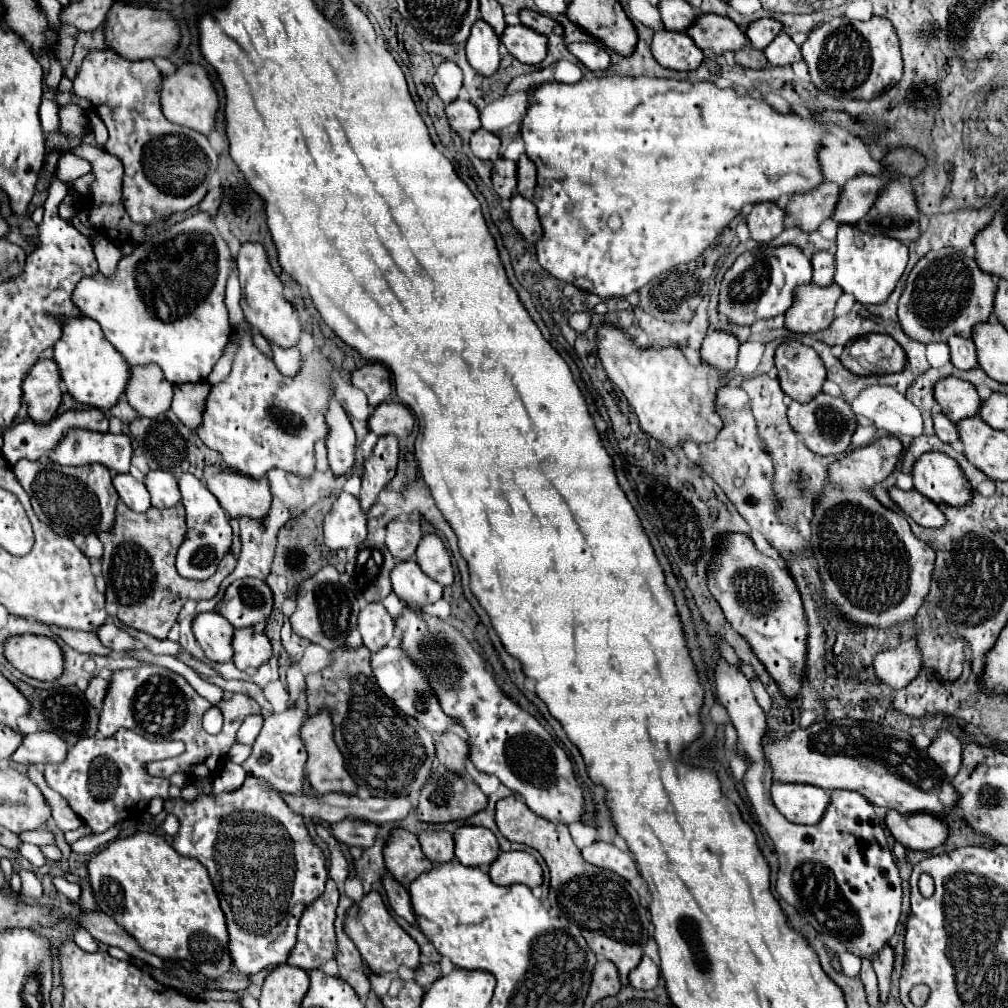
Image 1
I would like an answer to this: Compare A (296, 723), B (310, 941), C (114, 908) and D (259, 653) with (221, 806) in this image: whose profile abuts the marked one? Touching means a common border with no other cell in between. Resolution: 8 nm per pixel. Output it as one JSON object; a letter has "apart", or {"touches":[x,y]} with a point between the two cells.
{"A":{"touches":[266,780]},"B":{"touches":[302,913]},"C":{"touches":[216,896]},"D":"apart"}

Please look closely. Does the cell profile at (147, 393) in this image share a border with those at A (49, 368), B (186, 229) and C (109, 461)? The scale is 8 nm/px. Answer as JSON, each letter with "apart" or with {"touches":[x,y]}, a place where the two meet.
{"A":"apart","B":{"touches":[160,370]},"C":"apart"}

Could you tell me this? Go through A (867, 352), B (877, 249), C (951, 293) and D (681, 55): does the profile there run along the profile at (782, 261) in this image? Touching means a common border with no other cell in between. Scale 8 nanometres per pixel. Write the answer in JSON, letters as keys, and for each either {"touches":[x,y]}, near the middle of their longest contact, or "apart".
{"A":"apart","B":"apart","C":"apart","D":"apart"}

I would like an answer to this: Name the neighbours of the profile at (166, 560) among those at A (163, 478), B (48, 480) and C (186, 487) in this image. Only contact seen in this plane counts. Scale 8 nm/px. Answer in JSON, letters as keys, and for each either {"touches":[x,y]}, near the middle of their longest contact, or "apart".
{"A":{"touches":[165,508]},"B":{"touches":[114,520]},"C":{"touches":[180,545]}}

